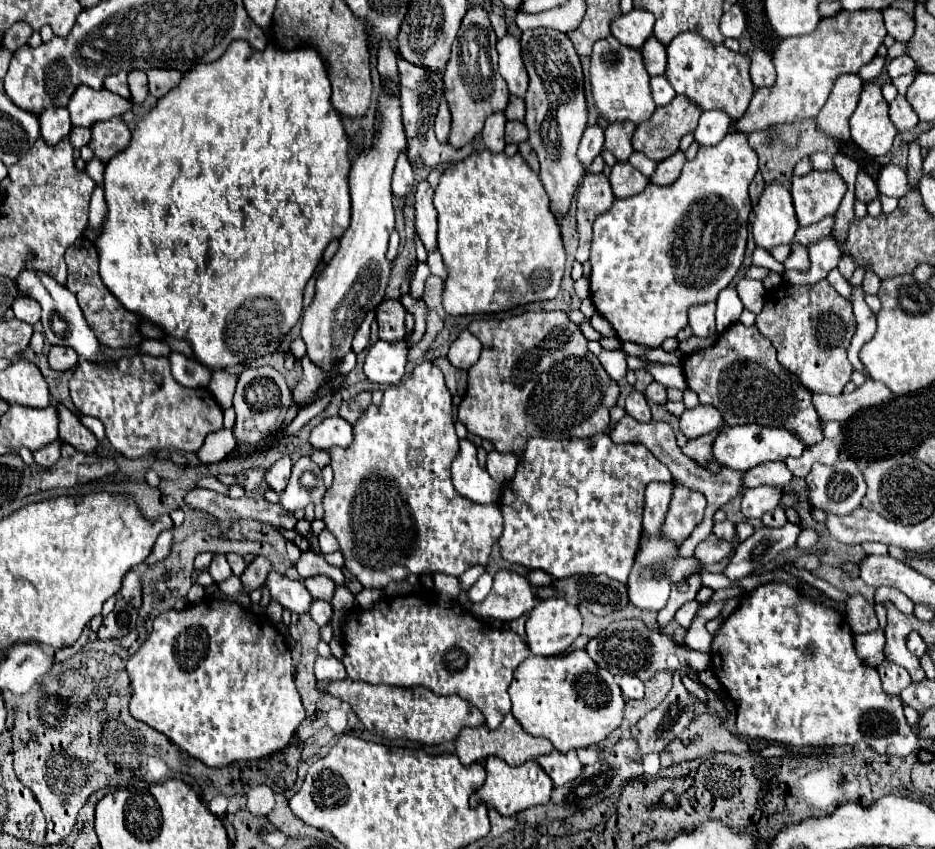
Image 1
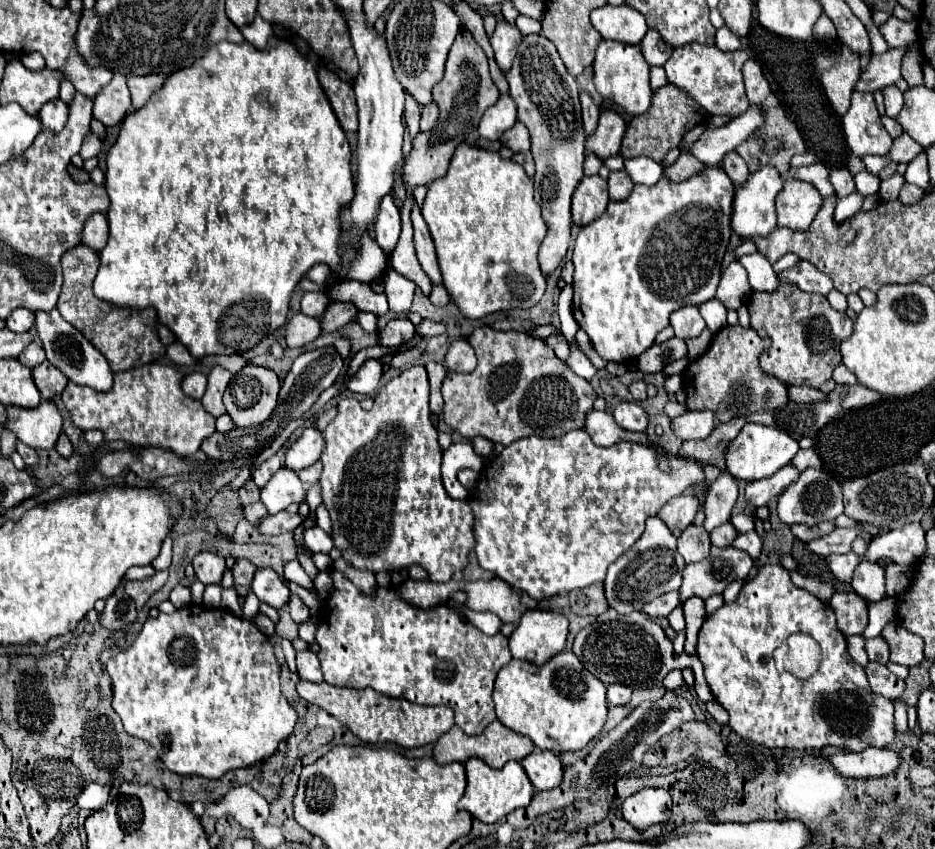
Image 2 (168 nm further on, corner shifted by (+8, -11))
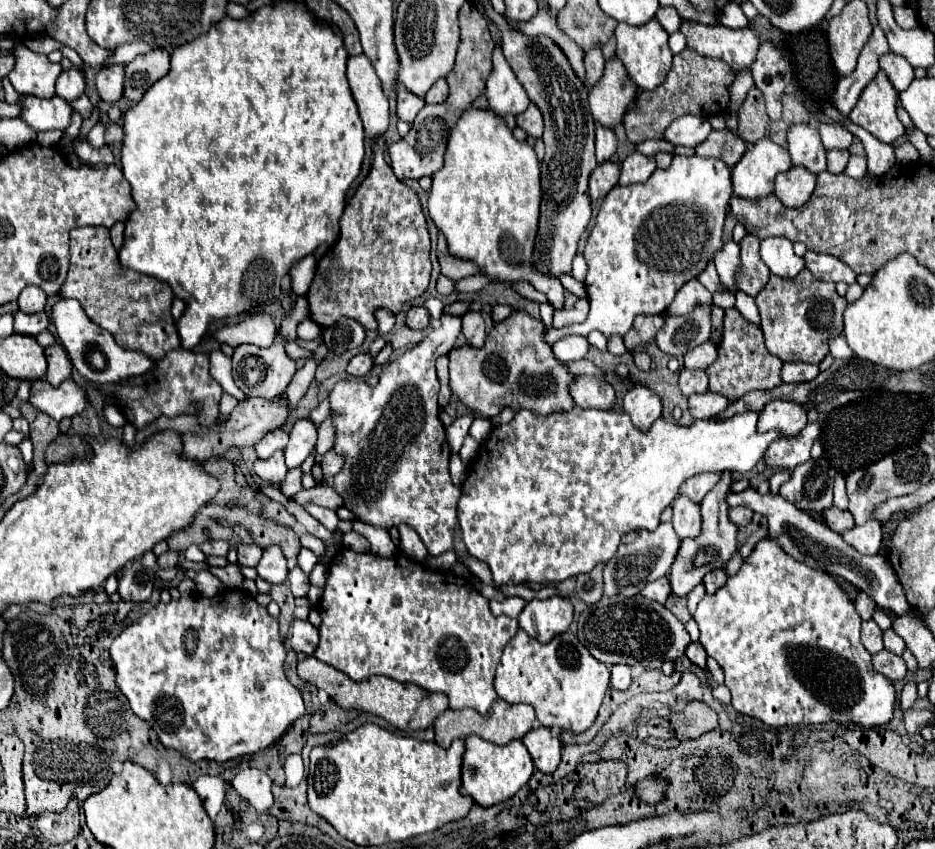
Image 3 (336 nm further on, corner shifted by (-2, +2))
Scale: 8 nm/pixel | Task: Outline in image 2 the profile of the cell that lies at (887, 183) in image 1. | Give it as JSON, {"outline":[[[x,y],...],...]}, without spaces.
{"outline":[[[864,170],[864,172],[856,174],[856,176],[854,176],[854,180],[856,180],[856,188],[858,188],[858,192],[860,192],[862,196],[878,194],[878,192],[880,192],[880,184],[882,184],[880,176],[870,174],[868,170]]]}

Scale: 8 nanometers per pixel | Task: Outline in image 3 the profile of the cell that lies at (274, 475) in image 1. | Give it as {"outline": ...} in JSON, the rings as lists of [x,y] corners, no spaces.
{"outline":[[[272,429],[268,431],[258,443],[256,443],[256,453],[260,459],[266,459],[270,457],[274,451],[278,449],[284,449],[288,443],[288,433],[282,431],[282,429]]]}

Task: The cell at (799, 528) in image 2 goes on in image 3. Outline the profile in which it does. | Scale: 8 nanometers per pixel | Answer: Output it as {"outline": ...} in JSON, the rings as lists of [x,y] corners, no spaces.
{"outline":[[[835,506],[824,511],[824,519],[826,519],[826,523],[833,531],[840,534],[855,525],[855,520],[848,510],[841,510]]]}

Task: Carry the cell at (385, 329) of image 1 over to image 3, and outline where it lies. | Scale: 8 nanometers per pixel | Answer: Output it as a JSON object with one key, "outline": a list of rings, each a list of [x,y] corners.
{"outline":[[[412,307],[406,315],[406,323],[412,329],[426,329],[430,325],[430,313],[426,307]]]}

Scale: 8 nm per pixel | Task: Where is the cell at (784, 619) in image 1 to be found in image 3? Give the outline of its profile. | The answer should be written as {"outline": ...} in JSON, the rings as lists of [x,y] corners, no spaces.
{"outline":[[[762,539],[754,547],[752,555],[748,559],[744,559],[740,571],[734,577],[730,577],[728,583],[720,591],[716,591],[712,595],[704,595],[704,599],[698,603],[694,619],[696,619],[698,627],[700,627],[700,643],[704,645],[706,653],[710,657],[714,657],[720,663],[720,667],[724,669],[724,685],[732,693],[732,707],[736,711],[740,711],[744,715],[750,715],[750,717],[756,717],[756,719],[764,721],[770,727],[780,727],[780,725],[818,725],[818,723],[826,723],[826,721],[856,723],[860,727],[876,727],[876,725],[886,725],[892,719],[896,691],[894,691],[894,685],[884,675],[880,675],[880,673],[876,673],[872,669],[870,653],[860,643],[860,623],[862,623],[862,619],[856,613],[854,603],[838,587],[838,583],[830,577],[830,573],[824,573],[820,569],[812,569],[812,567],[796,561],[794,557],[784,553],[774,539]]]}

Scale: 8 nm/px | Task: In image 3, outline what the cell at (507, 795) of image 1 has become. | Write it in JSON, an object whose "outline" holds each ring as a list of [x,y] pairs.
{"outline":[[[470,735],[464,739],[464,757],[462,757],[462,789],[468,793],[480,807],[496,805],[508,797],[512,797],[534,773],[534,763],[524,743],[514,739],[504,747],[484,741],[482,737]]]}

